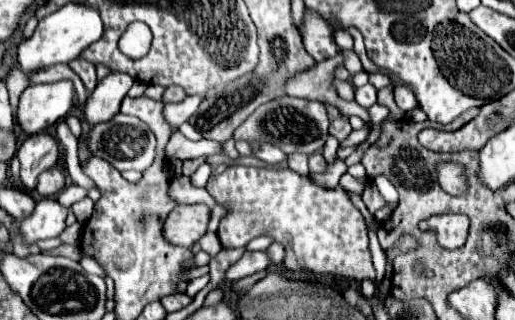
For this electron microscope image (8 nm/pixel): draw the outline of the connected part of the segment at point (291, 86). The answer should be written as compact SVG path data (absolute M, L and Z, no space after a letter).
M337 53L335 57L331 57L327 61L321 61L321 63L315 63L311 69L293 75L291 79L285 81L285 95L303 97L303 99L309 99L309 101L319 101L319 103L325 103L325 105L333 105L347 117L357 115L365 123L371 123L369 111L365 107L361 107L357 103L343 101L335 91L333 75L335 75L335 69L341 67L343 63L345 63L345 57L341 53Z

